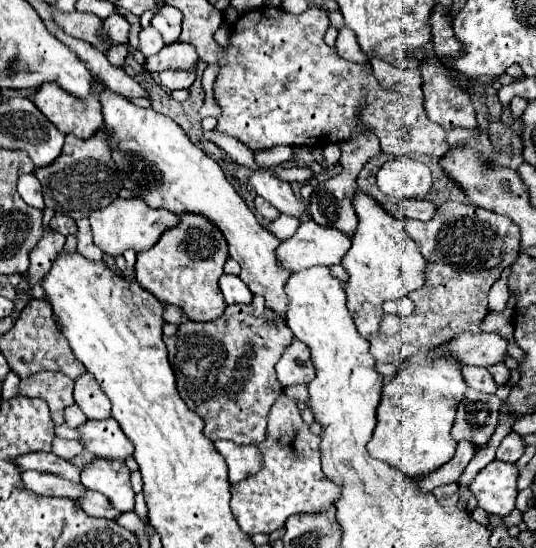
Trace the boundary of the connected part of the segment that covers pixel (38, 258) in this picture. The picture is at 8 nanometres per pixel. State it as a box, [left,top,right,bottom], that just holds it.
[16,207,66,293]

